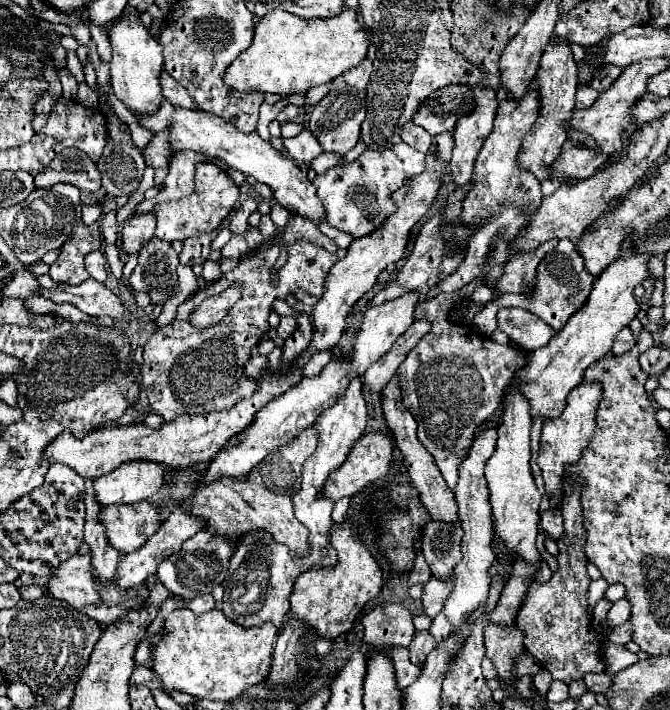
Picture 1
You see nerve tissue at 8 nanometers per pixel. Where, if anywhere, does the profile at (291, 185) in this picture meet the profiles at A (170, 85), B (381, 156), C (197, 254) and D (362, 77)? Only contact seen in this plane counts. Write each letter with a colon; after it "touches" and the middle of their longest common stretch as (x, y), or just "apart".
A: touches (178, 106)
B: touches (320, 199)
C: apart
D: apart

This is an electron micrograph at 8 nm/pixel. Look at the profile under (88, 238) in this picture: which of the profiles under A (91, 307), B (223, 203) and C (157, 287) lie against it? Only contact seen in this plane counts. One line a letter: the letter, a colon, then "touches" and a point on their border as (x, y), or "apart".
A: touches (74, 285)
B: apart
C: apart

